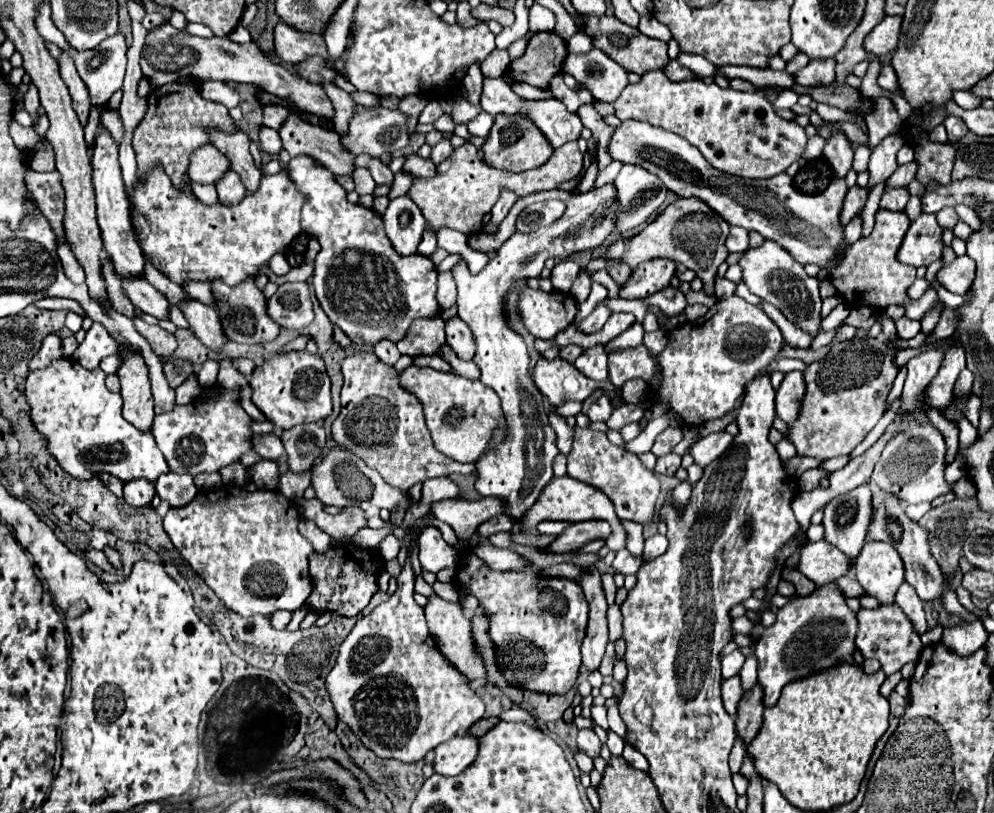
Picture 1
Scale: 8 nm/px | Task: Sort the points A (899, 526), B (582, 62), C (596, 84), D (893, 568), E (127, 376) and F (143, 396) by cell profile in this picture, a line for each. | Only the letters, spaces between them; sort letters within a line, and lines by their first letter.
A
B C
D
E F

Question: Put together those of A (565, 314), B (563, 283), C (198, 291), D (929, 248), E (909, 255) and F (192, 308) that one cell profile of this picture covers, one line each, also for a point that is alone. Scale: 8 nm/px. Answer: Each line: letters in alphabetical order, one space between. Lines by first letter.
A
B
C
D E
F

